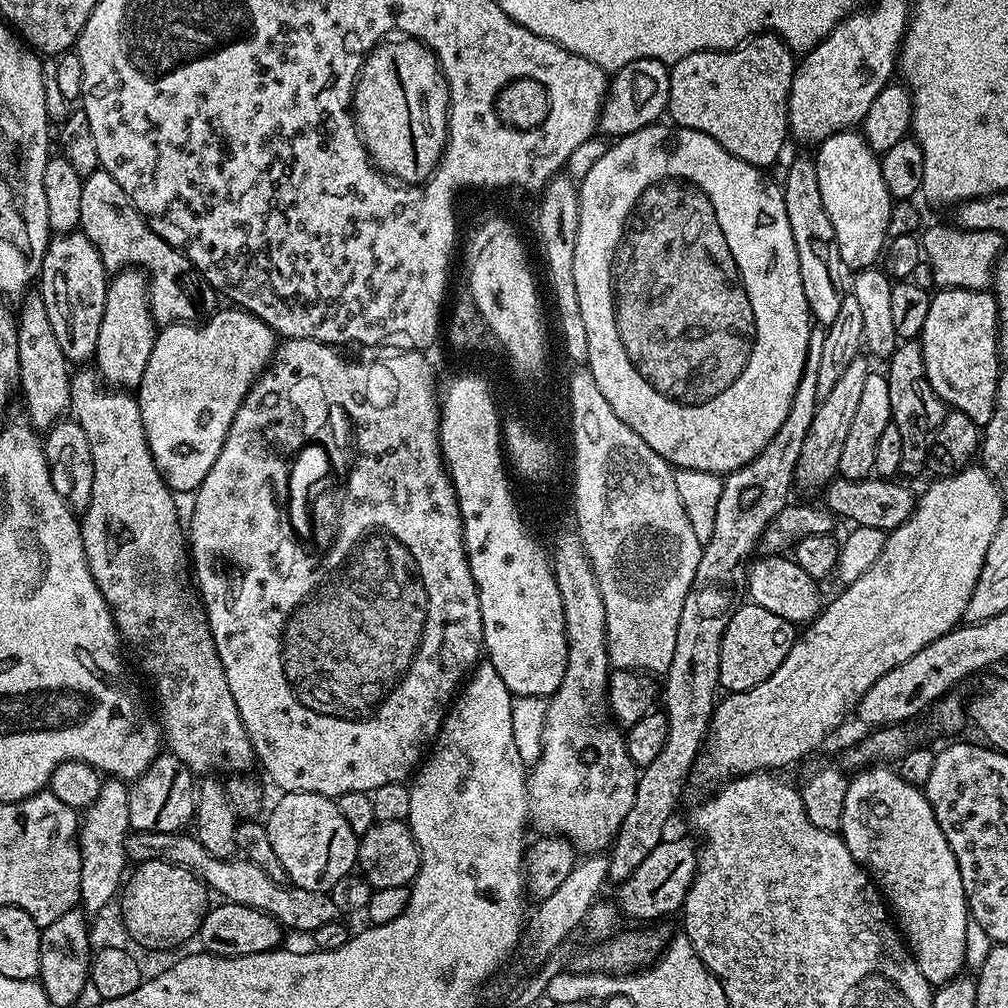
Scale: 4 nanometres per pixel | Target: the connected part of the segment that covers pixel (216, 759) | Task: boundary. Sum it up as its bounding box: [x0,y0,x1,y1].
[70,366,257,774]

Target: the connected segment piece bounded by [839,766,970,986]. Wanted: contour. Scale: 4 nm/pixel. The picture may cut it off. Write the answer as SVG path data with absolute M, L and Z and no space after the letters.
M895 767L859 769L848 781L839 835L844 837L853 858L881 890L901 935L913 953L916 965L928 983L939 986L959 975L964 968L970 913L954 850L950 850L950 842L946 842L946 834L942 834L942 826L938 826L938 818L934 818L934 810L923 791L904 780Z

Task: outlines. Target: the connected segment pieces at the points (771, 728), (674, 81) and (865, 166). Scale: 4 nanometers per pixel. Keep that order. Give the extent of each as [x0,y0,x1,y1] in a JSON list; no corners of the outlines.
[[695,466,1006,782],[667,34,797,170],[814,130,894,270]]

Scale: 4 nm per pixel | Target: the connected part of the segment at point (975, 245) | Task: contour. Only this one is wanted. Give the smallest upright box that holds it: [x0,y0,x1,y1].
[922,224,1005,290]

